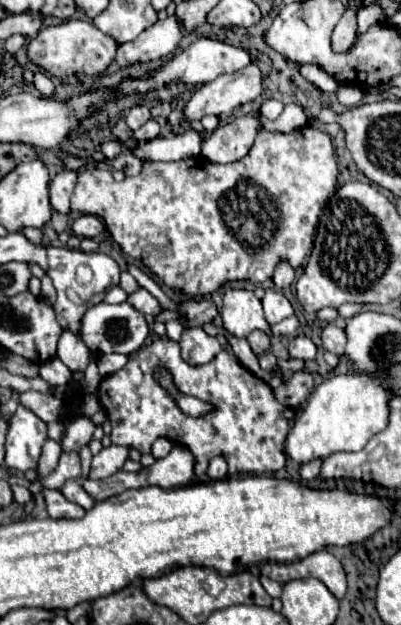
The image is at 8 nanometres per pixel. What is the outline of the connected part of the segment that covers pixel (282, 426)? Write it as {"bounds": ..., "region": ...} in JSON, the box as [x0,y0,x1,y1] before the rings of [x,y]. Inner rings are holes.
{"bounds":[97,337,289,477],"region":[[[167,337],[155,339],[151,345],[133,353],[127,365],[105,377],[97,397],[105,407],[113,425],[111,441],[127,445],[139,453],[151,453],[151,445],[159,437],[167,437],[177,445],[185,445],[195,457],[195,475],[203,477],[213,457],[223,455],[229,463],[231,477],[269,475],[285,467],[283,441],[289,423],[281,419],[283,405],[275,399],[273,389],[251,371],[247,371],[233,353],[221,351],[205,365],[189,365],[181,359],[179,343]],[[165,369],[181,395],[197,397],[213,407],[213,411],[191,417],[183,413],[171,393],[159,385],[155,373]]]}

